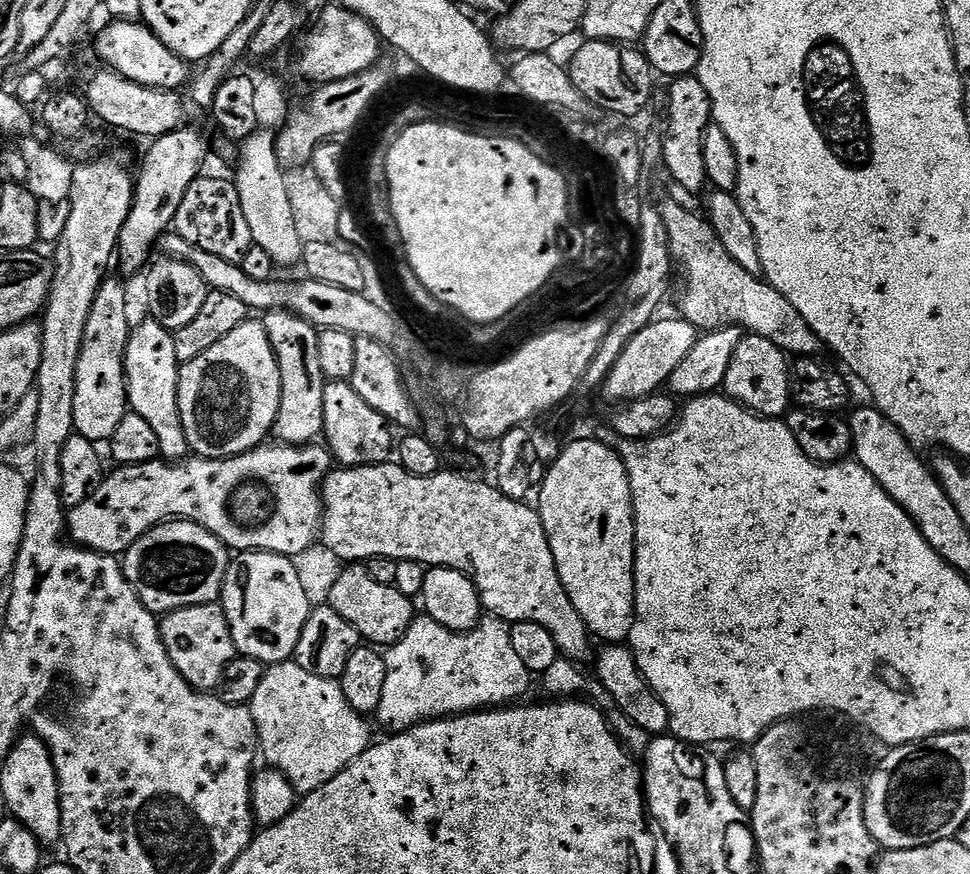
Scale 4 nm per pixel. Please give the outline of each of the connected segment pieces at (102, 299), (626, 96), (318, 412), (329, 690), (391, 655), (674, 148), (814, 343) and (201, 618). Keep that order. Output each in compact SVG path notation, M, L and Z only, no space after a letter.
M106 278L95 296L83 335L75 384L75 433L95 444L109 441L128 411L124 360L132 327L125 313L125 283L112 279Z
M585 39L583 41L584 45L581 46L580 49L577 50L576 53L572 56L572 61L567 61L566 67L568 69L568 73L570 74L570 82L574 82L574 86L578 86L578 94L582 94L582 98L588 101L589 105L593 109L601 108L604 112L613 112L616 116L636 116L640 111L643 110L644 107L647 106L648 103L652 100L652 79L654 79L654 73L652 70L652 64L647 60L643 54L643 51L639 47L636 46L621 46L618 44L612 43L611 40L590 40Z
M292 312L263 313L262 323L278 362L282 386L274 429L275 439L281 444L294 445L319 441L324 435L322 394L326 381L318 355L318 329Z
M294 662L273 664L262 678L262 686L258 686L250 705L252 717L256 723L256 739L258 752L269 769L281 772L292 784L297 794L307 794L326 786L350 762L354 762L373 743L374 737L361 713L346 702L346 694L342 694L339 683L326 678L318 678L318 674L310 674L310 670L302 670Z
M417 615L416 621L406 630L398 643L383 653L386 662L386 686L382 689L382 702L374 714L389 733L404 732L428 720L443 720L445 716L462 716L465 712L478 712L501 706L512 706L519 696L528 692L530 674L525 664L518 659L514 645L510 643L510 628L505 621L495 618L481 619L470 632L451 632L434 618Z
M695 74L677 76L668 88L668 121L662 131L662 168L672 175L672 180L684 192L705 191L708 184L706 162L702 159L702 142L708 129L713 123L710 94L706 94L706 86Z
M664 200L658 204L659 212L662 216L662 222L666 226L666 234L669 235L669 254L672 255L673 265L678 269L678 278L680 274L680 312L679 315L686 322L690 322L701 333L716 332L720 328L739 328L745 333L753 336L761 336L766 338L766 342L774 342L774 346L778 346L785 354L792 358L816 358L821 355L822 345L818 334L814 334L814 330L810 330L810 326L806 322L806 318L802 318L802 314L798 314L798 310L794 310L794 306L790 306L790 302L786 302L786 298L782 294L778 294L778 290L774 290L774 286L760 276L750 274L750 270L742 270L742 266L738 266L738 262L734 262L734 258L730 258L730 253L726 250L726 246L722 246L722 242L718 242L718 234L714 234L712 225L708 223L703 215L695 216L688 208L683 208L676 200Z
M219 603L199 604L167 613L160 620L160 637L164 640L170 662L174 662L178 674L182 674L192 688L215 689L226 666L238 655L226 614Z

